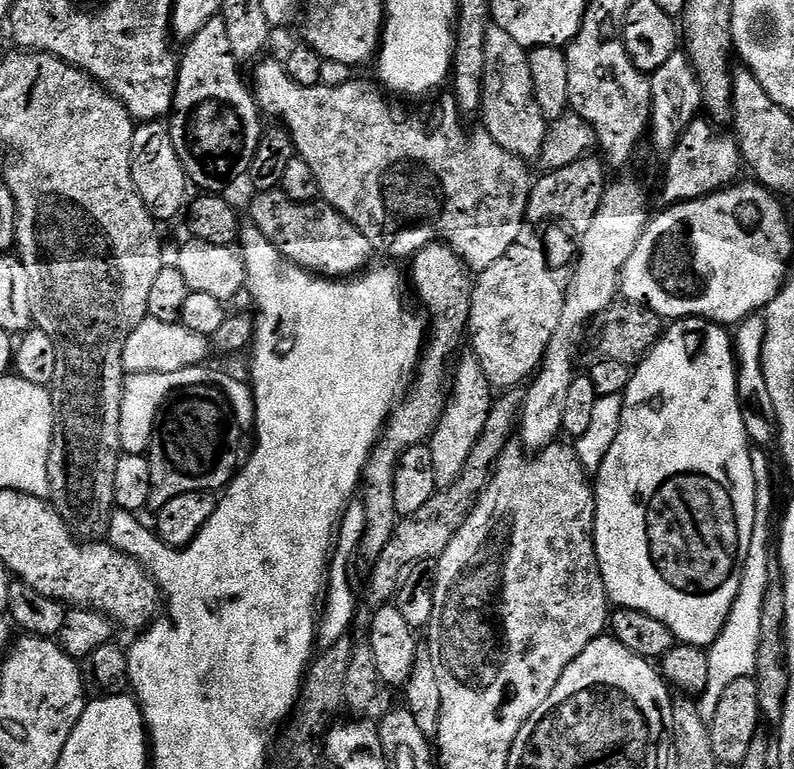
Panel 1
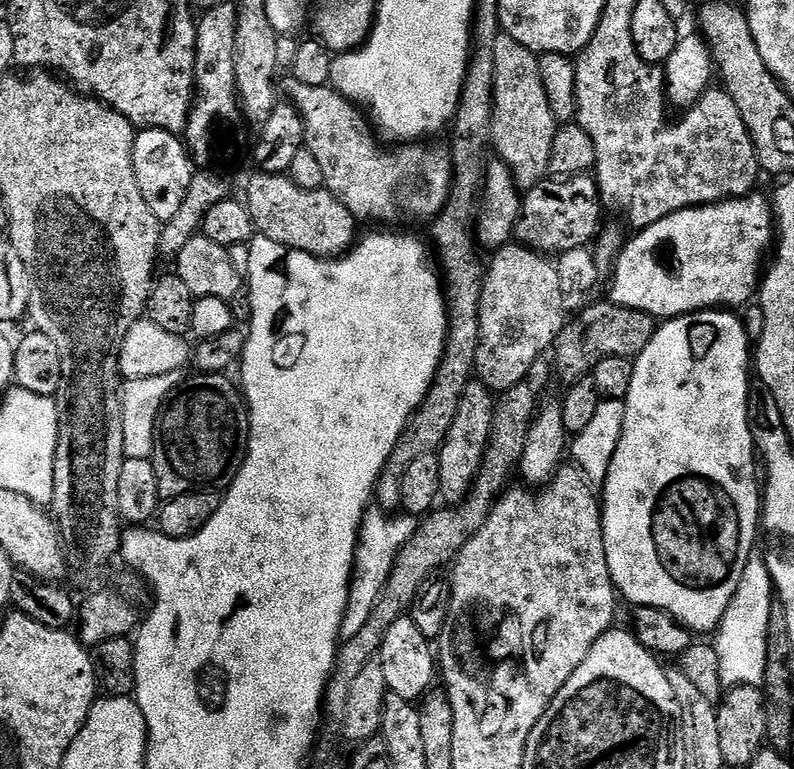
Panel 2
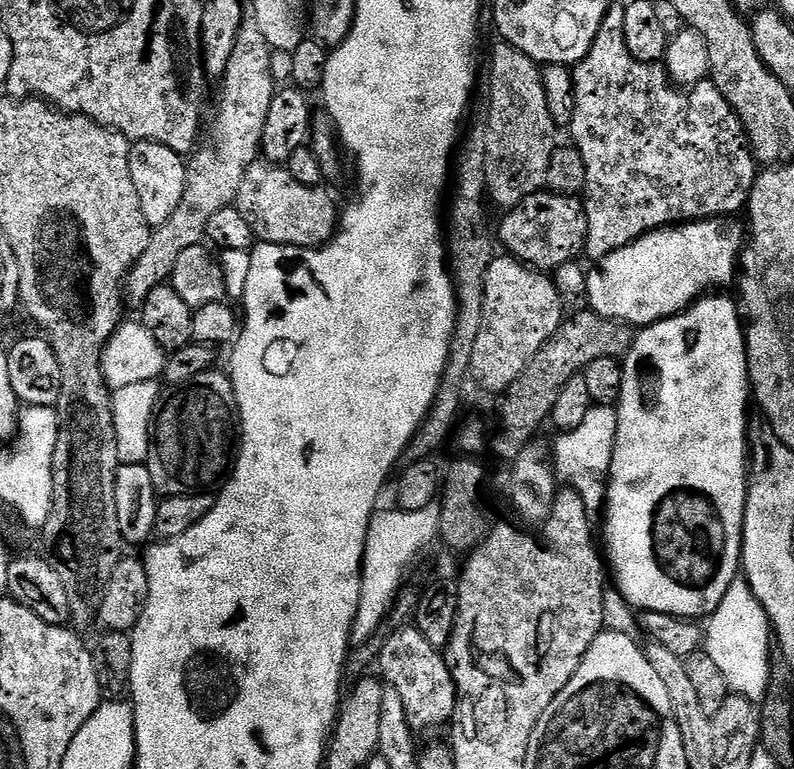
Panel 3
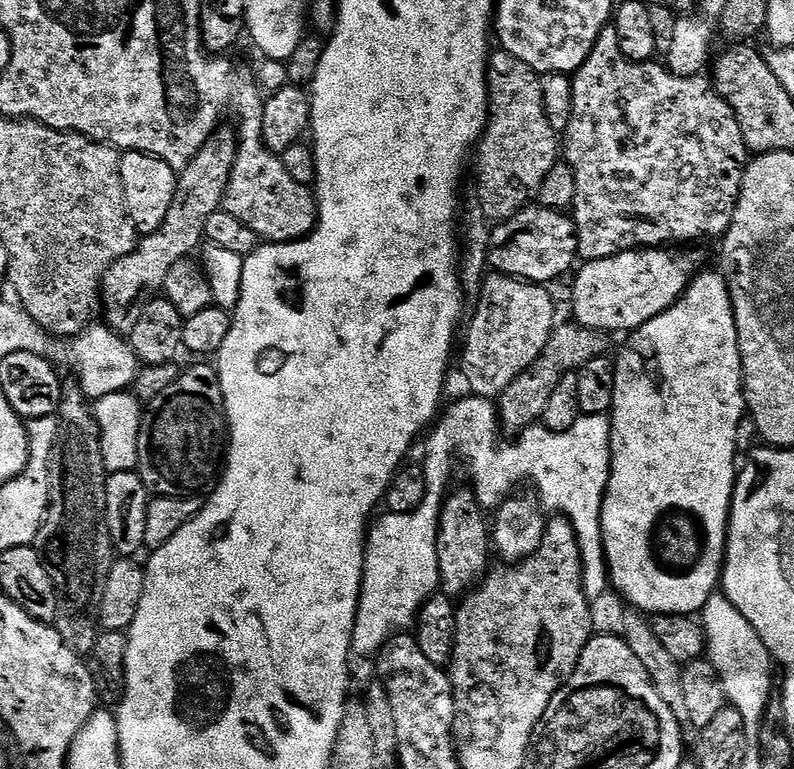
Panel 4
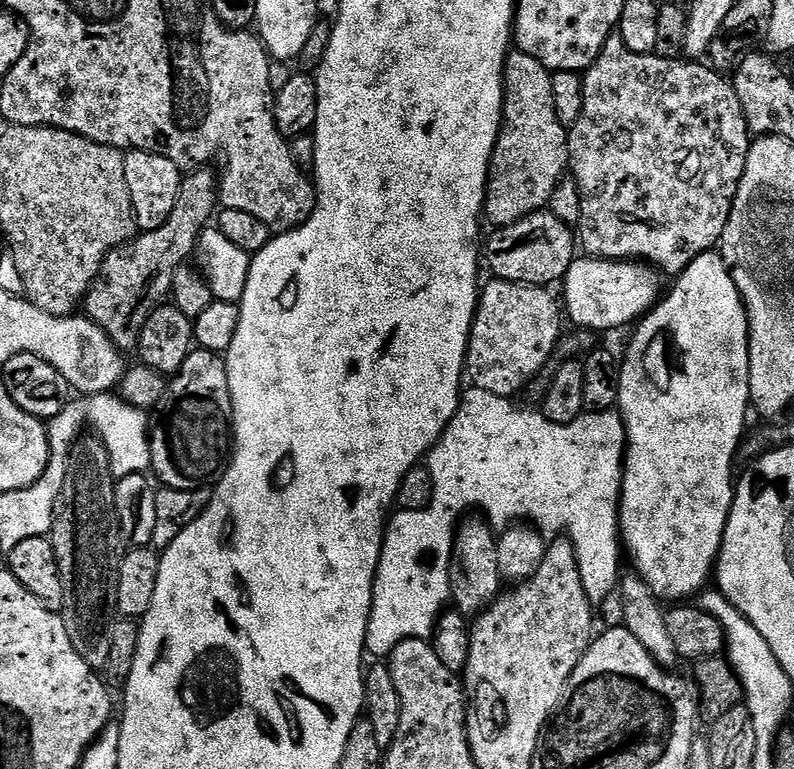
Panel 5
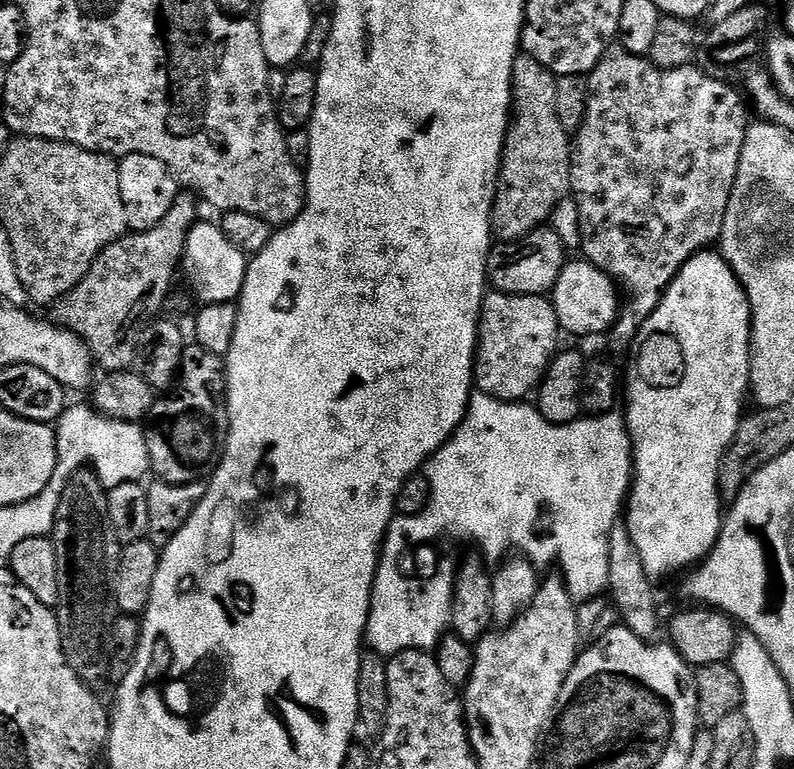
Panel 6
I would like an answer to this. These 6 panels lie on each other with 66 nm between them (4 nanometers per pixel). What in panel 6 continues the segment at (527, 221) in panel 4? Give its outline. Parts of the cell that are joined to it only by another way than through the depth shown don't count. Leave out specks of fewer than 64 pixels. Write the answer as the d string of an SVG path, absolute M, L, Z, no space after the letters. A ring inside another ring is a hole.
M541 226L521 240L500 242L488 256L488 282L495 291L511 296L542 296L556 287L566 263L562 238L550 226Z

